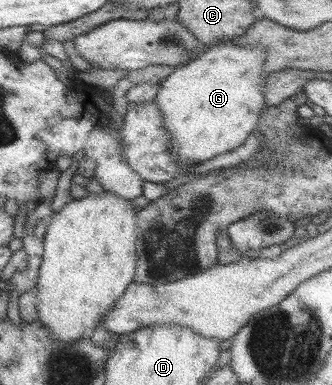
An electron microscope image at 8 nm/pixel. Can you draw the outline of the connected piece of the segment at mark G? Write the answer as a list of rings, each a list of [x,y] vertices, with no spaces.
[[[225,42],[211,46],[187,64],[172,68],[160,81],[153,100],[170,135],[170,151],[174,151],[178,161],[194,164],[204,162],[244,144],[246,137],[256,130],[261,113],[268,107],[264,104],[262,93],[264,56],[260,46],[235,46]]]

